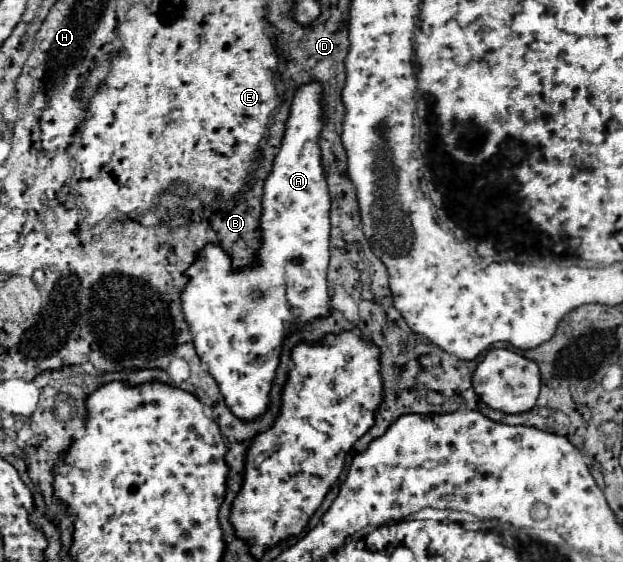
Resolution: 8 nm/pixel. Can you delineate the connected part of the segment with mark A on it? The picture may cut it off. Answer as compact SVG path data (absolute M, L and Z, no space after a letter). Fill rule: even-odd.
M313 80L297 88L295 98L291 102L291 112L285 124L285 136L281 150L273 160L273 168L263 184L263 200L261 200L261 218L259 232L261 244L255 250L255 258L247 266L233 266L231 254L219 246L209 242L203 250L195 254L193 264L183 272L187 276L187 284L181 290L181 310L191 328L195 350L201 362L209 368L209 374L219 384L219 390L231 408L231 412L241 420L253 420L265 412L269 404L269 390L275 368L279 364L281 344L285 334L291 330L311 322L317 316L329 314L329 294L327 294L327 264L329 264L329 212L331 212L331 196L329 186L321 162L321 130L323 130L323 84ZM259 294L255 300L253 296Z

